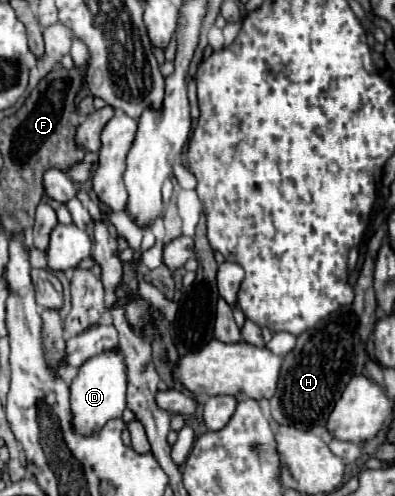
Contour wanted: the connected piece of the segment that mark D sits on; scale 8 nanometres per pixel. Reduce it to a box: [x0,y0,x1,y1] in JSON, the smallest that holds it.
[71,349,127,435]

